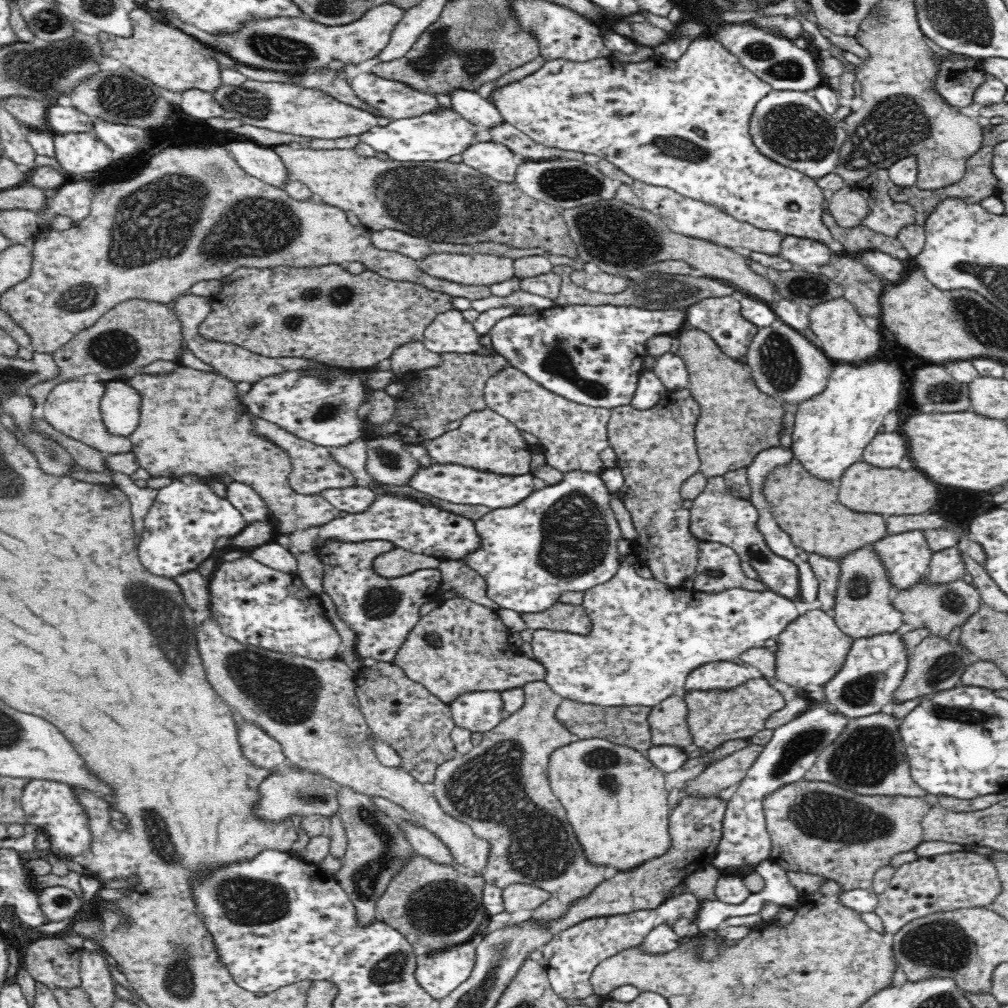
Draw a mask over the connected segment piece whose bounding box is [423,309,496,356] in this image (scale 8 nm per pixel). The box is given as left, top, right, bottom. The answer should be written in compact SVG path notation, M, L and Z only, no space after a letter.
M458 309L442 312L426 327L423 343L435 353L496 355L479 343L479 334Z

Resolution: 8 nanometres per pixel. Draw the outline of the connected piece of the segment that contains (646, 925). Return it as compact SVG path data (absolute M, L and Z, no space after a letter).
M688 892L665 900L657 908L589 918L575 924L572 928L554 934L550 942L542 946L547 977L552 990L560 998L569 1001L584 1000L592 996L591 974L597 964L628 947L642 945L647 934L664 922L672 926L678 918L696 920L699 904L698 898L692 892Z

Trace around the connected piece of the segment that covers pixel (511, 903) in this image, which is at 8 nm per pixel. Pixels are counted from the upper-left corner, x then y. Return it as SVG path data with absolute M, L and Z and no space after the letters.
M522 883L507 885L506 888L502 889L504 910L510 914L522 909L536 910L550 896L542 888Z

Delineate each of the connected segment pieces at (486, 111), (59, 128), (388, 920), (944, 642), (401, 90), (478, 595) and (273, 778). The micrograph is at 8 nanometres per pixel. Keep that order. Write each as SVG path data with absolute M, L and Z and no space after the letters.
M454 89L449 96L452 108L479 129L489 129L494 125L504 123L501 114L491 101L482 98L478 91Z
M66 101L48 105L46 111L47 125L53 134L93 134L93 119L80 109L70 106Z
M414 855L392 877L386 892L377 899L375 913L378 920L405 936L417 956L434 954L474 940L478 935L478 926L489 917L482 902L485 884L481 874L470 877L456 867Z
M928 636L910 651L906 676L904 676L903 684L897 689L892 700L899 703L955 688L961 685L962 673L975 662L975 657L968 650L965 650L960 643L950 644L948 636Z
M359 73L351 81L355 95L371 108L375 108L383 118L393 120L407 119L424 113L439 111L440 105L434 95L418 91L402 81L388 80L386 77L376 76L374 73Z
M464 559L442 560L438 569L442 577L441 592L453 591L457 593L456 596L470 599L497 611L499 606L487 597L486 579L468 567Z
M285 763L261 782L262 812L260 814L262 816L260 818L266 819L266 821L281 821L290 818L292 814L301 817L321 814L330 818L334 813L338 813L338 787L338 783L322 777L317 772L310 772L305 768L294 770Z

